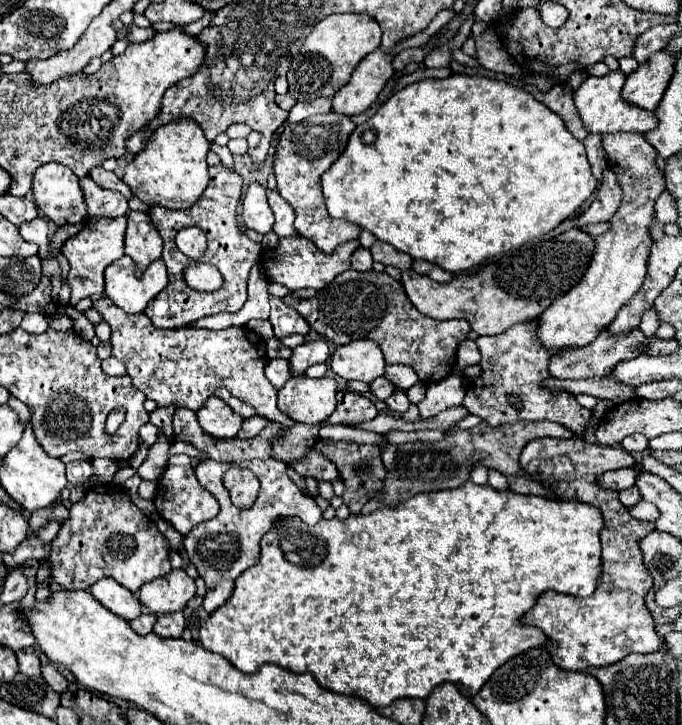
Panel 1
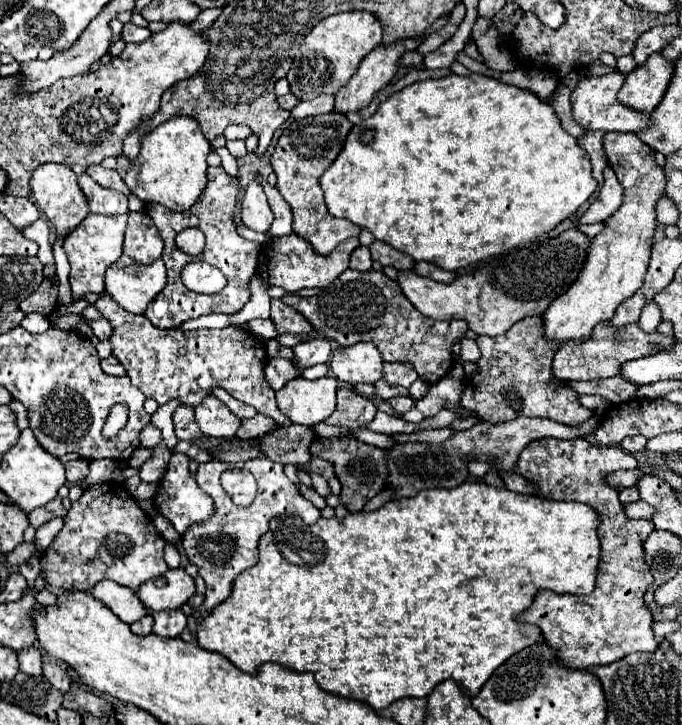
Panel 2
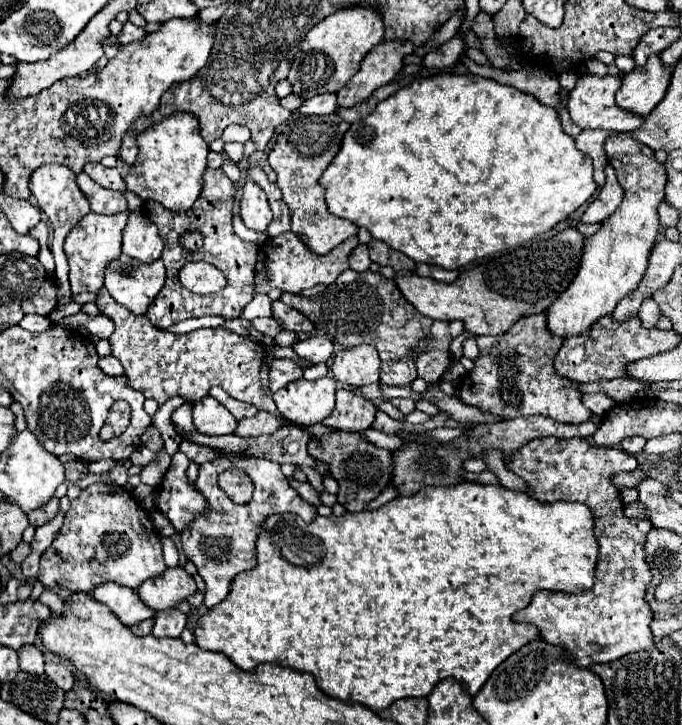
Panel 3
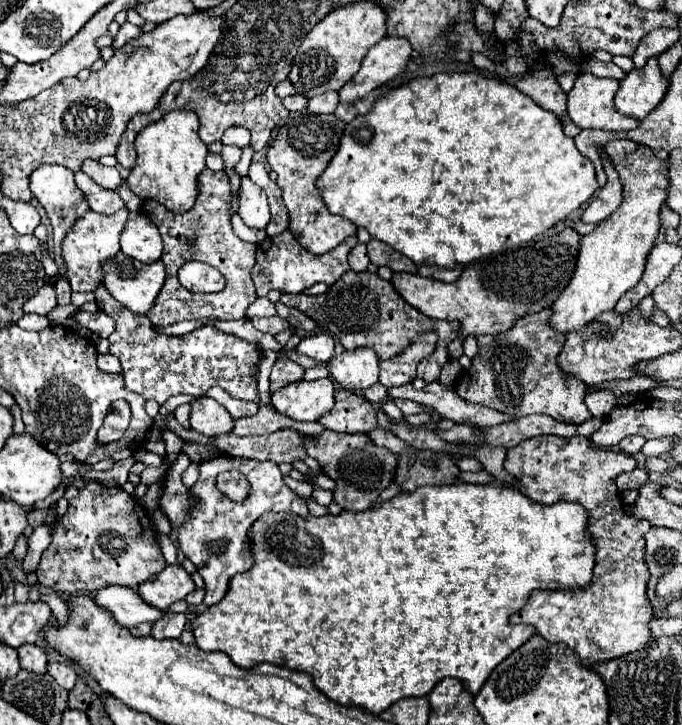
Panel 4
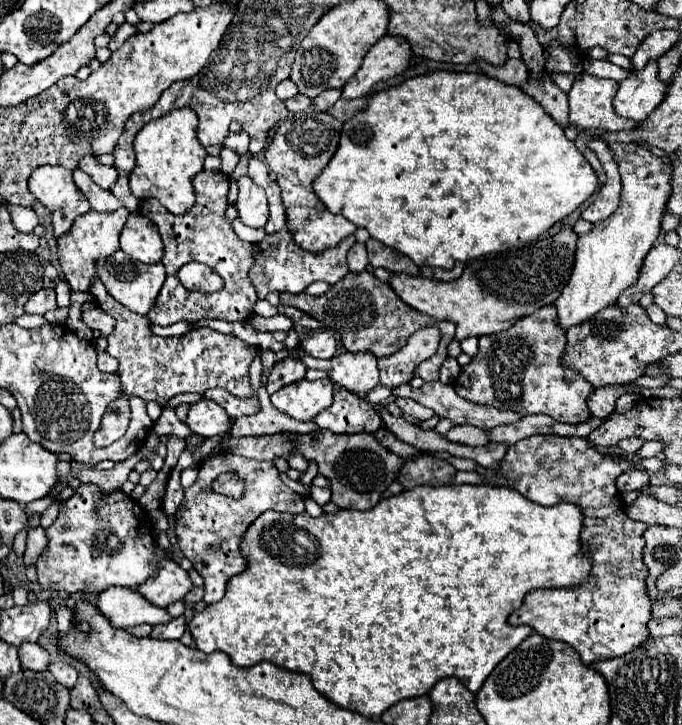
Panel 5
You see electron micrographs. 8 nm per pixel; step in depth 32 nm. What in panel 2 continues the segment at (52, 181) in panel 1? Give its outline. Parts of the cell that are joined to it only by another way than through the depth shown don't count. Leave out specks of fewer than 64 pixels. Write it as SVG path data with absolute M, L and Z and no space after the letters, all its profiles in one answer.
M50 162L50 164L36 168L36 172L30 180L30 190L34 194L38 208L46 214L50 224L54 224L56 234L66 234L68 230L76 228L76 224L80 224L88 216L88 204L78 186L78 176L64 164Z

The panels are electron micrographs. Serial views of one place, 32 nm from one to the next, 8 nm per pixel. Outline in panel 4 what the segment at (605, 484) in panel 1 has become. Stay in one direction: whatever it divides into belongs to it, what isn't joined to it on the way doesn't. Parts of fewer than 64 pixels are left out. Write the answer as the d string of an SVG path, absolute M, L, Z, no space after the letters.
M636 468L636 470L632 470L632 472L626 472L626 474L620 474L620 476L616 476L616 486L618 486L618 490L620 492L624 492L624 490L636 490L636 488L640 488L640 484L644 484L648 480L648 474L646 474L646 470L642 470L642 468Z

